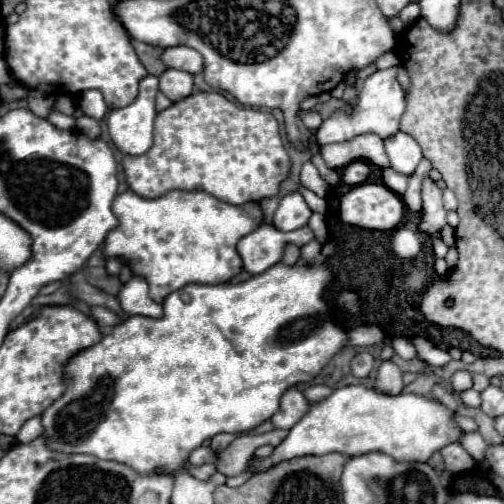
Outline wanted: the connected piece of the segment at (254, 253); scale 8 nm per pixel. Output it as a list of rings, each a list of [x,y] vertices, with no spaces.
[[[261,224],[255,232],[239,240],[237,252],[243,260],[243,268],[249,274],[261,274],[267,268],[281,262],[287,244],[295,244],[301,248],[309,244],[313,238],[315,236],[309,226],[303,226],[293,232],[283,232],[277,230],[273,224]]]

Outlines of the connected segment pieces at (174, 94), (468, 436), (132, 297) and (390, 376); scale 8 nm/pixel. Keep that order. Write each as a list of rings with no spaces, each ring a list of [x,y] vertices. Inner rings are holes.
[[[165,70],[159,76],[159,90],[171,100],[171,102],[179,102],[183,98],[187,98],[189,94],[193,94],[193,76],[189,72],[181,72],[181,70]]]
[[[465,432],[459,442],[461,442],[461,446],[463,446],[475,460],[483,460],[487,444],[485,444],[485,440],[481,438],[479,432]]]
[[[131,276],[125,284],[121,284],[119,290],[119,304],[125,314],[129,316],[149,316],[149,318],[159,318],[163,316],[161,304],[153,302],[149,296],[149,284],[143,276]]]
[[[381,362],[379,370],[377,370],[377,378],[375,378],[375,392],[379,394],[401,394],[403,392],[403,378],[401,378],[401,370],[393,364],[393,362]]]

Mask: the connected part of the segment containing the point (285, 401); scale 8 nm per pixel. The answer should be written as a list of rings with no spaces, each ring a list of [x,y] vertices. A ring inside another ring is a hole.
[[[289,388],[283,396],[281,396],[281,408],[279,412],[271,418],[275,428],[293,428],[305,414],[307,408],[311,408],[311,404],[307,402],[307,398],[303,396],[303,392],[299,392],[297,388]]]

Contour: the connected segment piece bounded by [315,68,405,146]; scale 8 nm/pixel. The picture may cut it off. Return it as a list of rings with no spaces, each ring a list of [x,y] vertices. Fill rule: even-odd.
[[[395,68],[377,70],[361,86],[353,110],[335,110],[329,118],[323,120],[323,124],[315,132],[315,138],[317,138],[319,146],[345,142],[345,140],[355,138],[357,134],[377,134],[385,140],[387,136],[399,132],[399,118],[403,112],[405,112],[403,88],[399,86],[399,82],[395,78]]]

